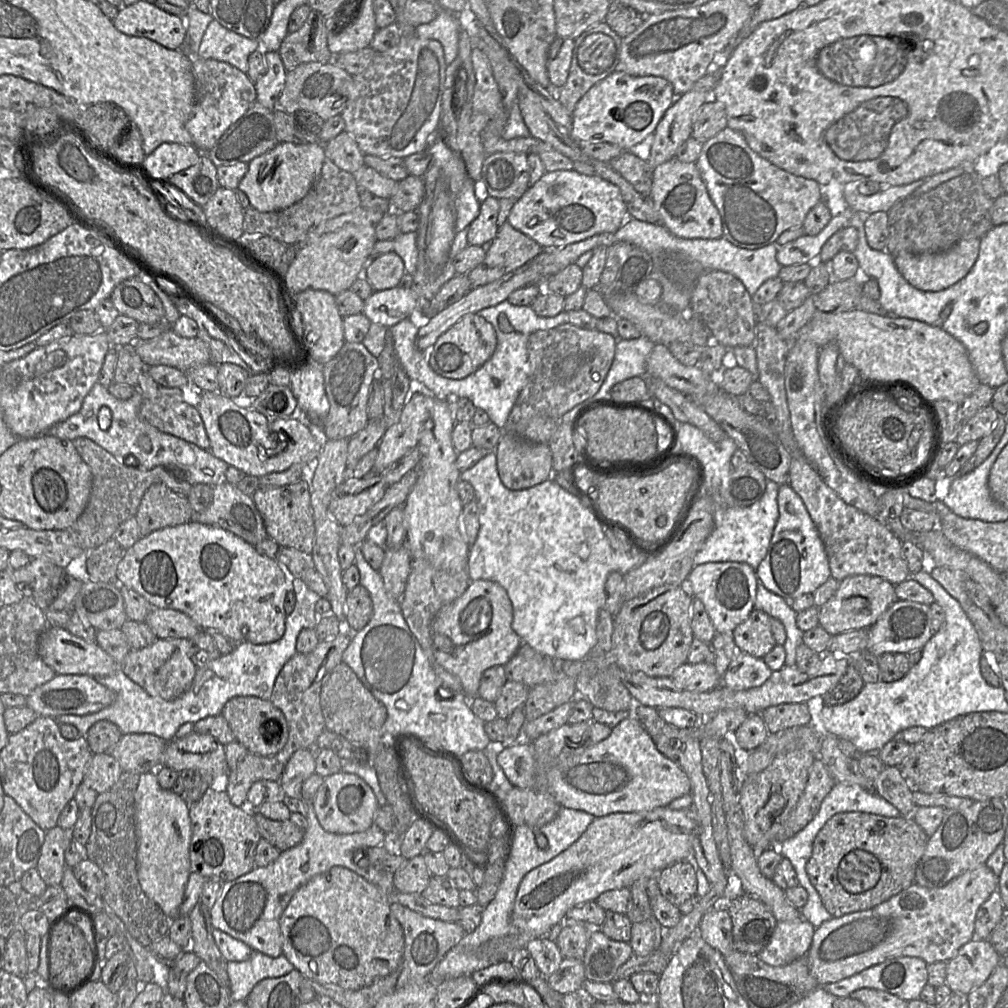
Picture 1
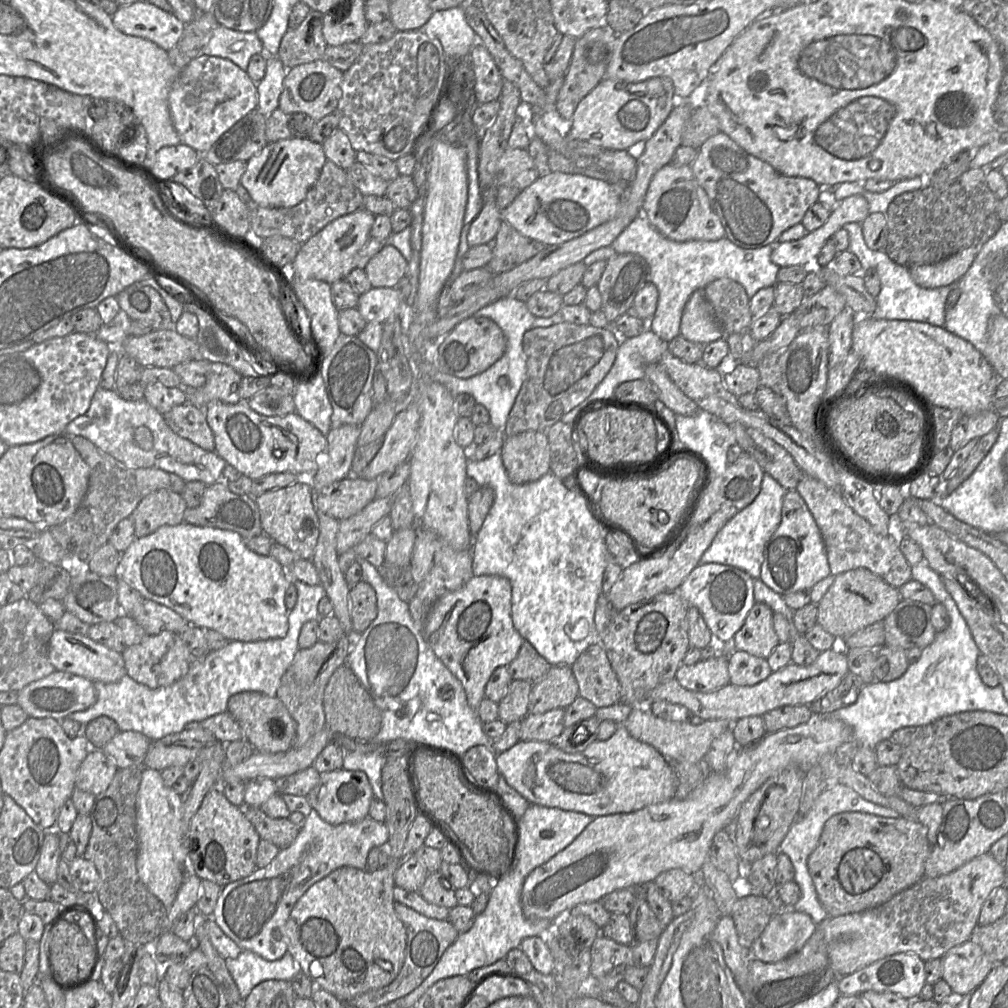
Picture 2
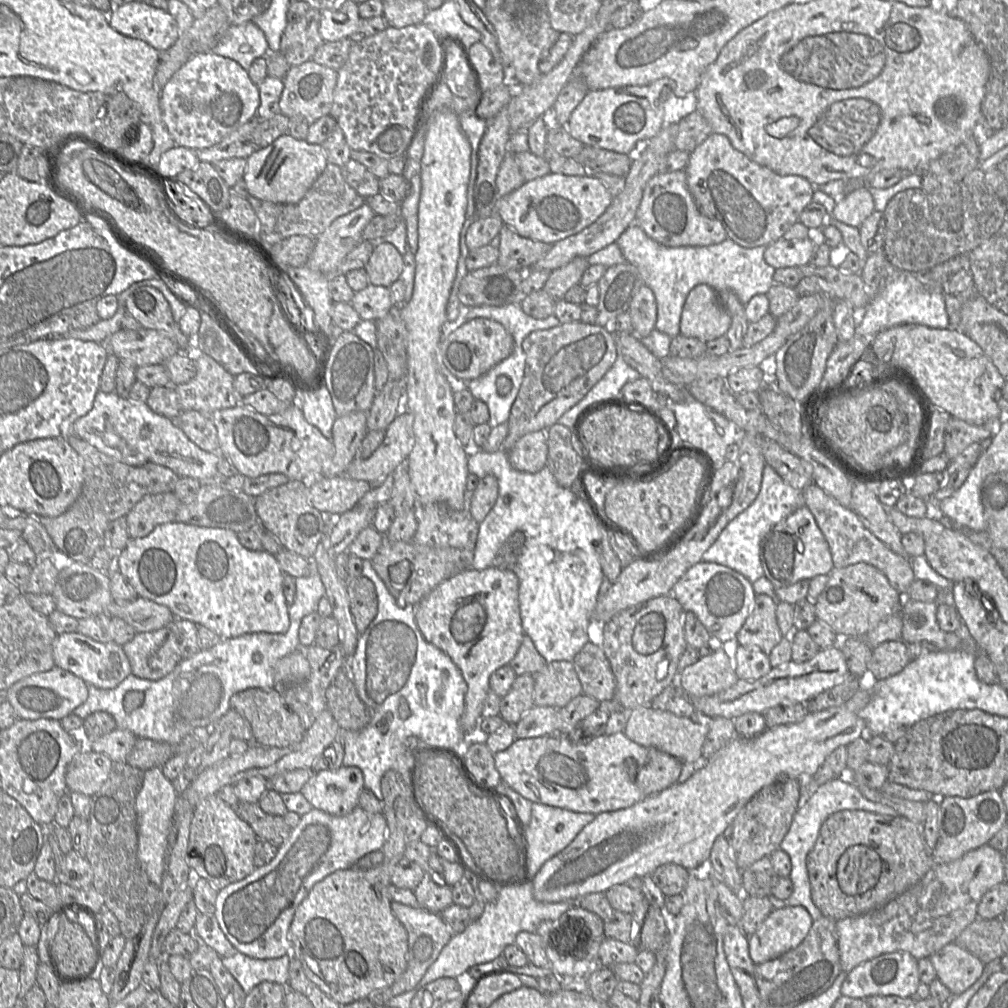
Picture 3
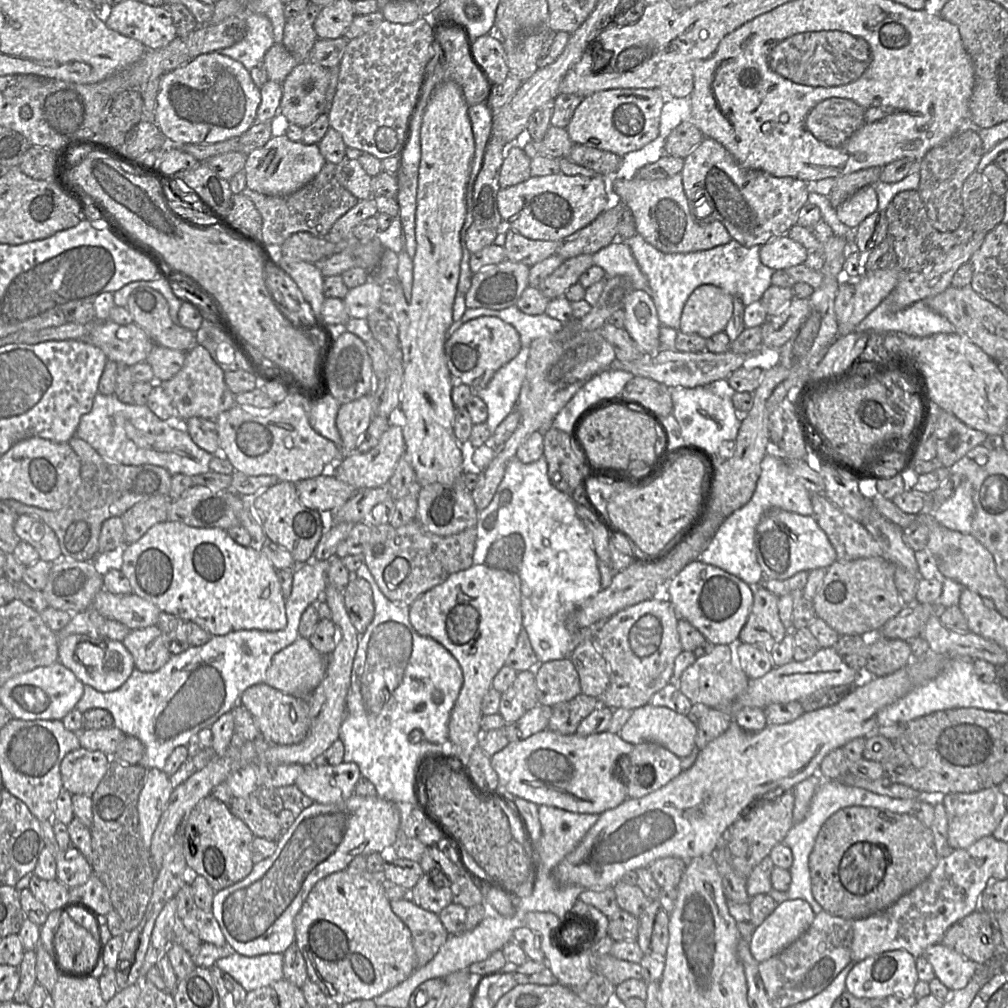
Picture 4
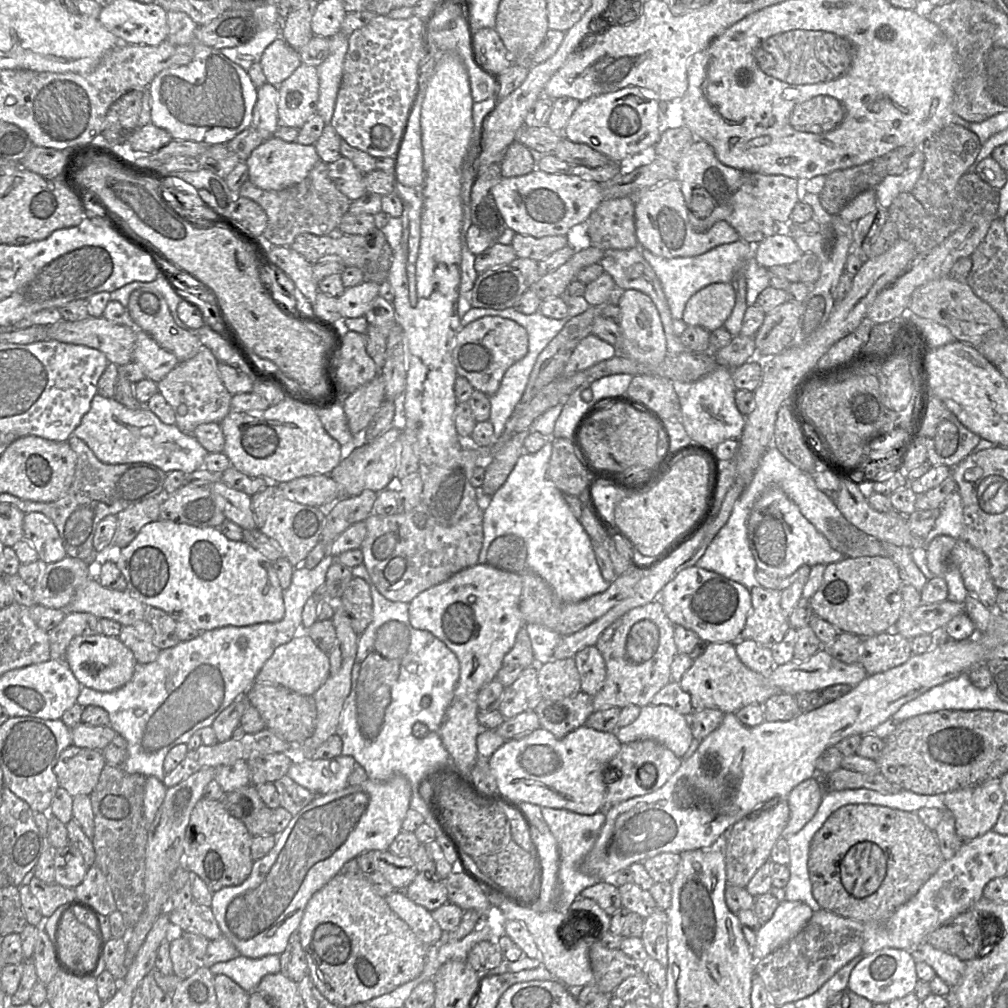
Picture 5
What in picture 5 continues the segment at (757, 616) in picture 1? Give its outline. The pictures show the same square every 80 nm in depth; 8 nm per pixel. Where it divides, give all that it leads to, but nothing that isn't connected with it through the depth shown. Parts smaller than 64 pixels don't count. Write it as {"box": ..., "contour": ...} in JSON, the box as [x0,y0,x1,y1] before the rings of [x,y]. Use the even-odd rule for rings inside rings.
{"box":[740,586,790,649],"contour":[[[755,586],[751,590],[751,611],[747,617],[740,639],[748,639],[762,647],[772,649],[780,643],[790,629],[789,616],[781,607],[781,591]]]}

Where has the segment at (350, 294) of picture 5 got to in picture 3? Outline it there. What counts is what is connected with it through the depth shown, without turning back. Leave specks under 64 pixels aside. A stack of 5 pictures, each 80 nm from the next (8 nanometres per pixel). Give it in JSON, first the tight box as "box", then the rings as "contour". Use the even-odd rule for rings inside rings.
{"box":[350,284,393,321],"contour":[[[369,284],[364,290],[355,292],[350,304],[359,314],[361,320],[370,321],[376,321],[377,319],[384,317],[393,306],[389,288],[374,286],[372,284]]]}

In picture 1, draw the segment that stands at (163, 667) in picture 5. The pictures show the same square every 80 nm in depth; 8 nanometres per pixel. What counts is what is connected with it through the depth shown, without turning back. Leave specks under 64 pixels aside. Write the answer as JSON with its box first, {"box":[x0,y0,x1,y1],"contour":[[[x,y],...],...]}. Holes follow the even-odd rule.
{"box":[55,578,321,742],"contour":[[[300,578],[292,579],[292,591],[295,593],[296,603],[292,613],[286,617],[285,632],[280,640],[269,644],[238,643],[233,652],[199,667],[192,685],[180,697],[171,701],[153,697],[119,668],[112,675],[94,677],[113,693],[114,701],[110,706],[88,715],[68,714],[55,719],[59,724],[74,725],[82,736],[95,723],[107,720],[117,725],[123,734],[152,734],[169,742],[175,739],[183,724],[195,724],[202,719],[221,715],[226,703],[234,697],[254,696],[270,700],[278,674],[297,653],[296,641],[300,631],[306,628],[315,629],[318,620],[315,605],[321,597],[310,590]]]}

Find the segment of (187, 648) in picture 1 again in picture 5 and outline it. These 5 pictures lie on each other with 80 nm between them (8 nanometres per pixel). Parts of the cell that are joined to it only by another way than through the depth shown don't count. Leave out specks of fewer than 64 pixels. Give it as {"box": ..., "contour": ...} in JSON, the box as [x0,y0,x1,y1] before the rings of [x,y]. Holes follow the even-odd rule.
{"box":[118,619,161,664],"contour":[[[145,619],[124,626],[118,638],[133,652],[139,664],[154,662],[161,651],[154,644],[154,629]]]}

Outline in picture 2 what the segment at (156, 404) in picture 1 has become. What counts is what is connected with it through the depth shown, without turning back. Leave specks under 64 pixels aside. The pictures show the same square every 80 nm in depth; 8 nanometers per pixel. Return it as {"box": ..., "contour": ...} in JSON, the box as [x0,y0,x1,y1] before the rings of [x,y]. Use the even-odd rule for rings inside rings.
{"box":[163,402,215,451],"contour":[[[187,402],[173,407],[163,416],[168,426],[176,434],[206,451],[215,451],[214,434],[203,408]]]}

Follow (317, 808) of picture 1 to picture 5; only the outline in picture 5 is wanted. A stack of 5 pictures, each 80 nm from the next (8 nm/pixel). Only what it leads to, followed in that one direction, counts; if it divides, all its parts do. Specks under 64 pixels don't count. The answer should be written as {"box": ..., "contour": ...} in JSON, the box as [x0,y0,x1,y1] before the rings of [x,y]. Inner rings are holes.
{"box":[286,755,355,795],"contour":[[[340,755],[328,760],[294,757],[286,776],[316,795],[325,795],[347,787],[355,765],[351,756]]]}

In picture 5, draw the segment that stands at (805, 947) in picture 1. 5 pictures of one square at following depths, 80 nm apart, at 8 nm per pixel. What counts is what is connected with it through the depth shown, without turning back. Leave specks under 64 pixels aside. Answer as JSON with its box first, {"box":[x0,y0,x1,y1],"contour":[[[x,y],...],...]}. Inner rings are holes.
{"box":[751,901,813,961],"contour":[[[783,901],[770,920],[762,924],[751,947],[755,961],[765,958],[793,939],[813,915],[811,908],[801,901]]]}

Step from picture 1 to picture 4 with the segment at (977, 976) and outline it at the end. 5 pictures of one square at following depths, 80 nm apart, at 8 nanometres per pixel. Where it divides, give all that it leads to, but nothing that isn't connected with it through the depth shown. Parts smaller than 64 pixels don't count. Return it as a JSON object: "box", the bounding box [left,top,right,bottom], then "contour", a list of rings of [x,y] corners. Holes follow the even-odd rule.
{"box":[921,943,979,992],"contour":[[[941,943],[929,946],[921,957],[932,966],[935,977],[951,992],[967,986],[979,965]]]}

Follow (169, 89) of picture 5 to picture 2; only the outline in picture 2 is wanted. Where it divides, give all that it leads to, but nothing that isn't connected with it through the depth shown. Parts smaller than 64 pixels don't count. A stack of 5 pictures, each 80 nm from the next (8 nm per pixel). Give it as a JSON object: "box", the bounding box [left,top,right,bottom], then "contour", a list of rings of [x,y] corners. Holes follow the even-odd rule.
{"box":[168,54,257,154],"contour":[[[200,54],[179,74],[170,90],[168,105],[181,144],[204,154],[239,120],[257,109],[257,84],[230,60]]]}

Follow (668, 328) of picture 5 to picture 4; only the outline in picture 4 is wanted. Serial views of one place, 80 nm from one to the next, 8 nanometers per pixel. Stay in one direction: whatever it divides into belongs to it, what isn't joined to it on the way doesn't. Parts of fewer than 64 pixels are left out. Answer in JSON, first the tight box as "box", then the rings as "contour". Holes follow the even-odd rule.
{"box":[593,241,651,296],"contour":[[[614,241],[602,248],[593,255],[593,263],[601,267],[607,277],[629,277],[635,290],[643,290],[651,296],[648,280],[626,242]]]}

